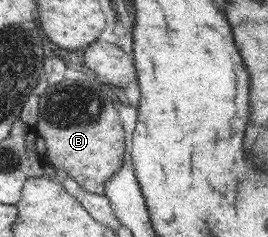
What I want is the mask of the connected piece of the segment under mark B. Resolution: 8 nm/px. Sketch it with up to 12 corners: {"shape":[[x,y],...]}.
{"shape":[[55,81],[36,131],[46,162],[104,195],[127,132],[97,82]]}

